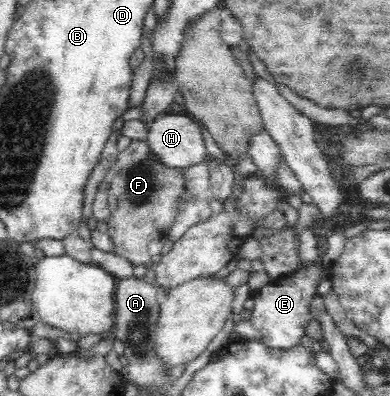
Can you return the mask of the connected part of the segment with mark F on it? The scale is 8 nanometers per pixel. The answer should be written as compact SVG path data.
M146 139L132 140L126 149L117 154L109 171L108 188L117 199L117 206L107 224L107 233L115 245L117 256L127 258L134 267L151 267L152 256L147 250L149 242L167 237L182 200L188 197L184 172L184 168L165 166L158 160Z

